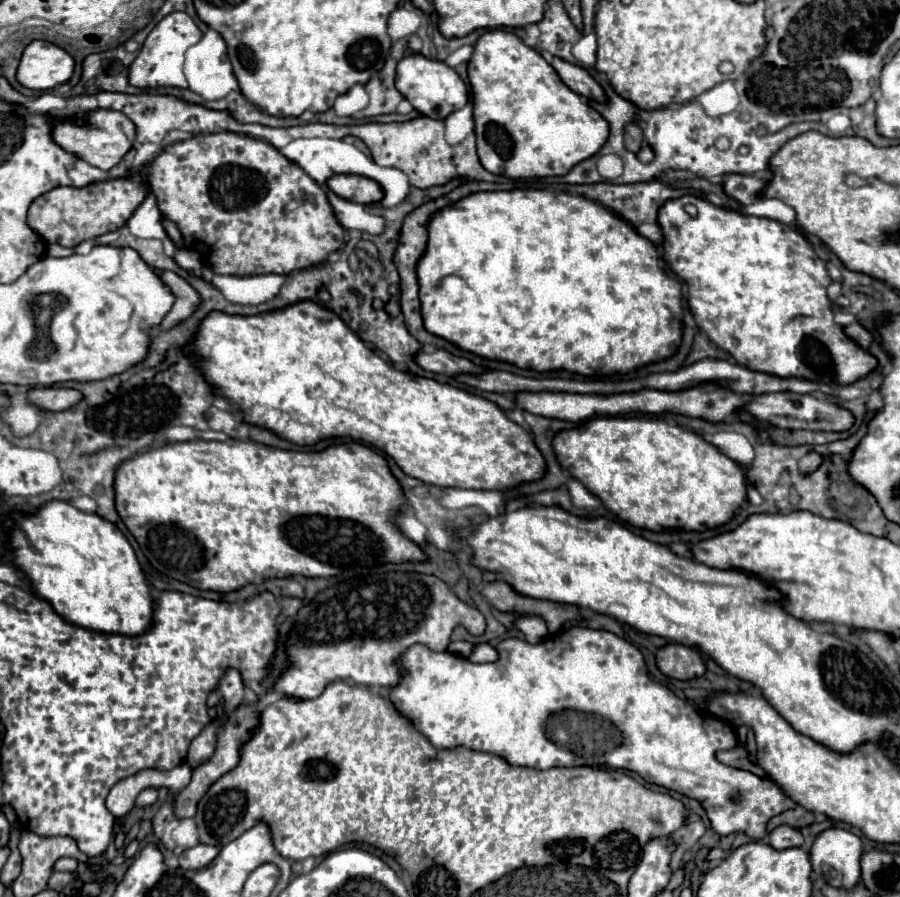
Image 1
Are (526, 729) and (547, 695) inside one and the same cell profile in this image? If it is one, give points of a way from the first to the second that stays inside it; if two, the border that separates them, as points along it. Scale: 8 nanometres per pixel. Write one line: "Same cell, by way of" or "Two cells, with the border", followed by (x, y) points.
Same cell, by way of (533, 712)

